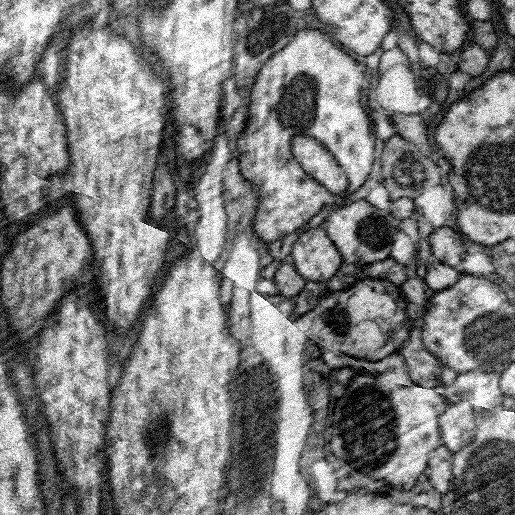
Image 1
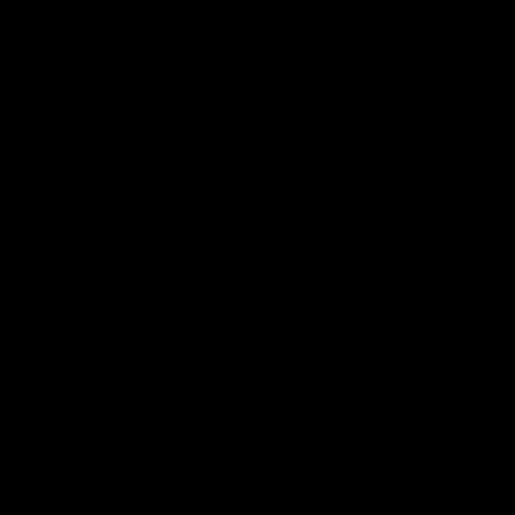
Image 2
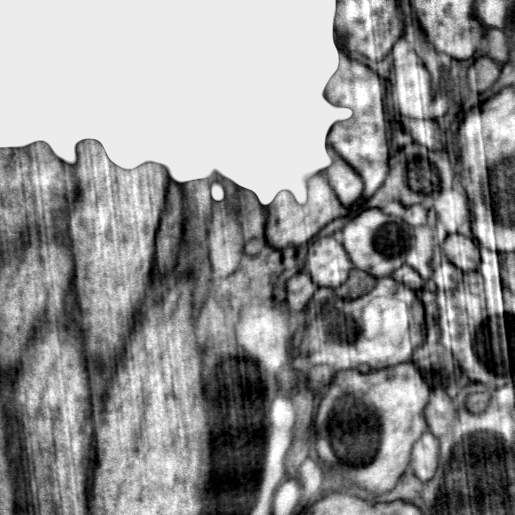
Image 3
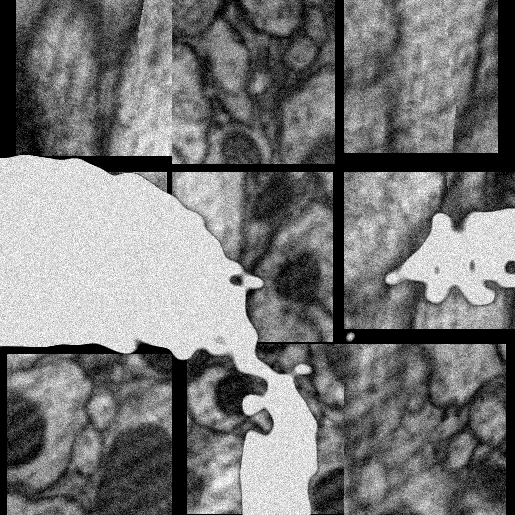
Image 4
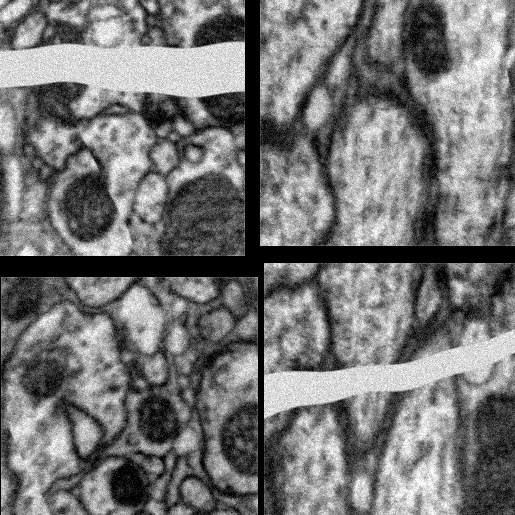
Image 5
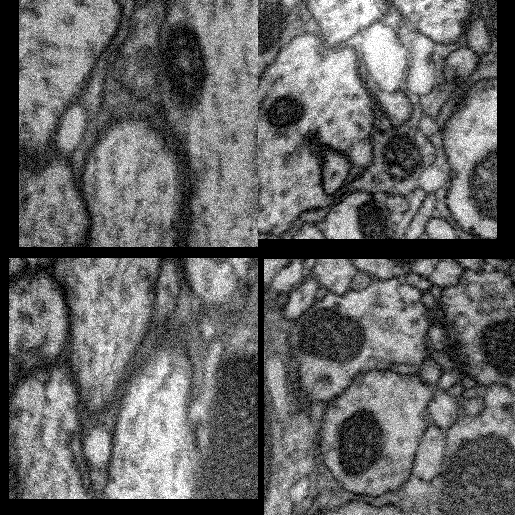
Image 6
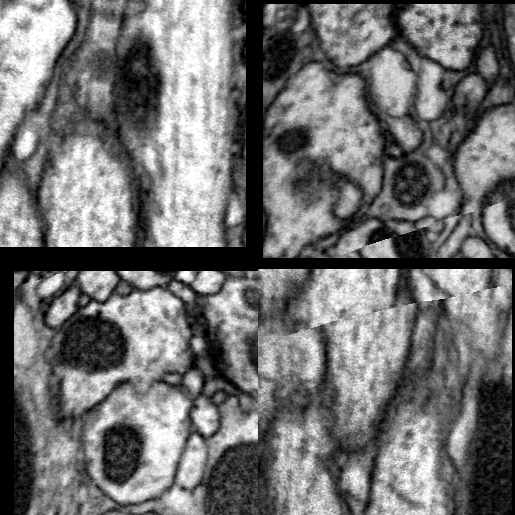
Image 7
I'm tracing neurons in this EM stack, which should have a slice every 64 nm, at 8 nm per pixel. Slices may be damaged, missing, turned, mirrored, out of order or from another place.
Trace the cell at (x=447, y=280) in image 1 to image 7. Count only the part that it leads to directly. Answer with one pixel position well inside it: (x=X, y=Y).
(x=208, y=281)

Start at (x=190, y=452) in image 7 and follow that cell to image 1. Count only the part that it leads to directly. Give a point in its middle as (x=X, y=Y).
(x=440, y=466)

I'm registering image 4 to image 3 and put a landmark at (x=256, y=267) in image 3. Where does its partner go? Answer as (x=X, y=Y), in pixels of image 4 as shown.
(x=418, y=423)

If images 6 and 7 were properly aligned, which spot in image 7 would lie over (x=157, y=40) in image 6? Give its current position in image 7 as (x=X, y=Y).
(x=113, y=44)

